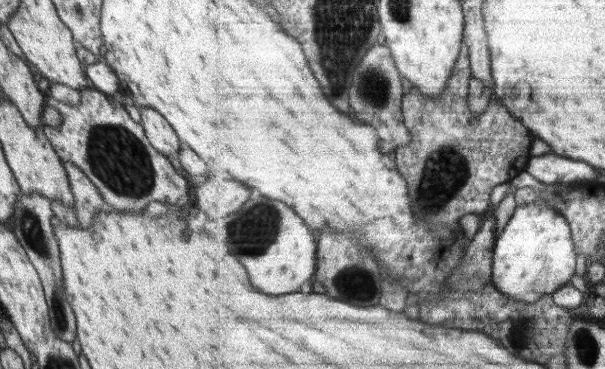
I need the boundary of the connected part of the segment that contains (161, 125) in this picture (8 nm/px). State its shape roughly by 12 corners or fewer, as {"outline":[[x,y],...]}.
{"outline":[[141,107],[150,144],[163,155],[178,152],[178,136],[157,110]]}

